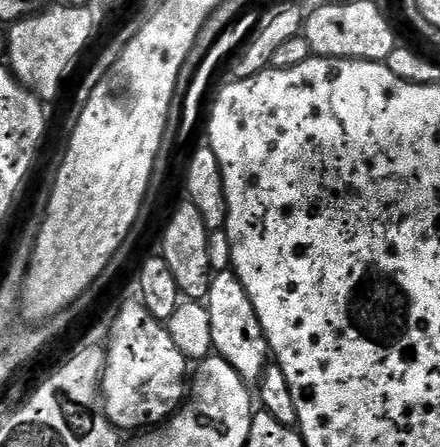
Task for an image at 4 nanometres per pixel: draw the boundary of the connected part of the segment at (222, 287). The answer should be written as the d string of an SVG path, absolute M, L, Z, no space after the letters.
M219 271L212 276L205 304L212 325L214 352L223 357L243 381L258 382L263 376L263 368L269 364L267 340L257 319L257 311L234 271Z

